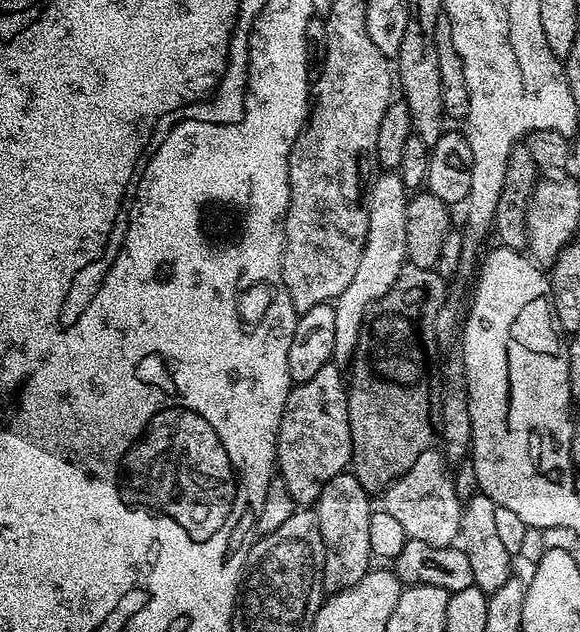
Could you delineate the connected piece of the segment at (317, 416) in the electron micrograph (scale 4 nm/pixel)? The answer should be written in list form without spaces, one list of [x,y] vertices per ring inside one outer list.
[[[327,365],[312,377],[312,381],[297,384],[291,390],[290,400],[278,430],[278,458],[276,471],[291,500],[298,505],[317,504],[320,493],[332,477],[343,474],[350,467],[352,433],[346,404],[347,388],[344,375],[334,365]]]

